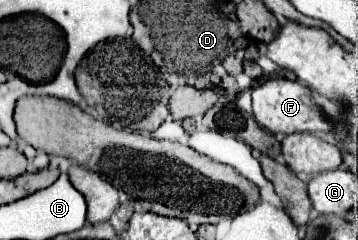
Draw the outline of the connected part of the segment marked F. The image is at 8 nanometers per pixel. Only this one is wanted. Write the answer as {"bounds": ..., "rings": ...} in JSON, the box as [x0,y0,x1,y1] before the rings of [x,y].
{"bounds":[252,79,334,133],"rings":[[[266,79],[260,81],[256,87],[252,87],[252,107],[254,107],[254,119],[262,129],[268,133],[330,133],[334,127],[322,113],[322,109],[316,105],[316,101],[310,95],[310,89],[288,79]]]}

